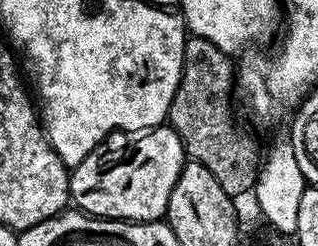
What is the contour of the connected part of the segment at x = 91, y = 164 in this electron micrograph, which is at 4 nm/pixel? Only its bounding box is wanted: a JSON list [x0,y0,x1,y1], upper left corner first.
[70,124,188,222]

